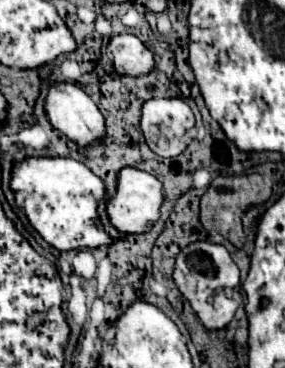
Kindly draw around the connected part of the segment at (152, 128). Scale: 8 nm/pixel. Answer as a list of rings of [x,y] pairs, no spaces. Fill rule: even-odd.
[[[151,98],[143,104],[141,108],[141,120],[139,120],[141,132],[145,136],[147,146],[163,158],[173,158],[181,154],[187,144],[193,140],[193,130],[195,130],[195,116],[191,108],[179,100],[179,98]]]

